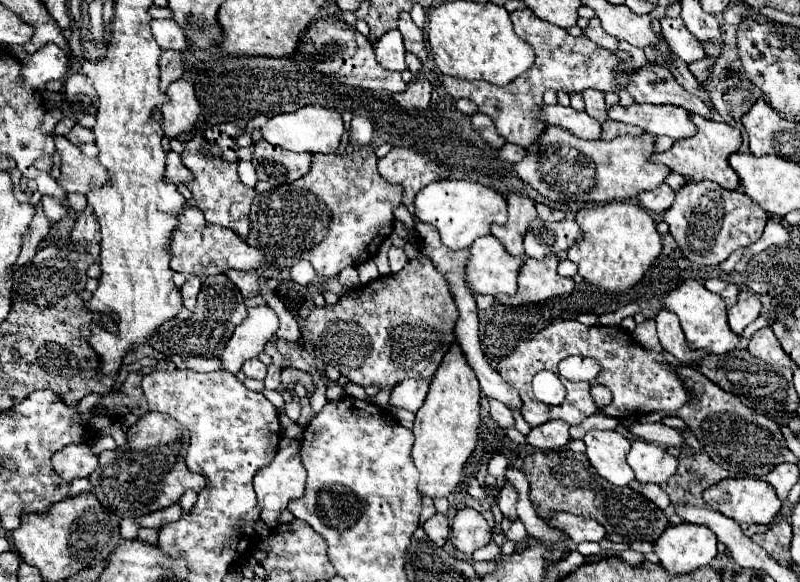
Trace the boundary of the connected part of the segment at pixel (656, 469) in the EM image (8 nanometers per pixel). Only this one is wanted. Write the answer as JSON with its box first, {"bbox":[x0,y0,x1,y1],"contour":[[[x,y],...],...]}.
{"bbox":[627,440,677,484],"contour":[[[645,440],[631,442],[627,464],[633,468],[639,482],[653,484],[665,484],[677,470],[677,458],[669,456],[665,448]]]}

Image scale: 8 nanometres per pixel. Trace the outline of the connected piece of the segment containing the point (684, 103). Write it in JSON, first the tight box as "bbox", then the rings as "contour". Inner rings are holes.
{"bbox":[621,64,715,120],"contour":[[[647,64],[631,76],[621,78],[621,84],[639,104],[675,104],[689,112],[697,112],[707,120],[713,120],[715,116],[715,110],[679,86],[665,66]]]}

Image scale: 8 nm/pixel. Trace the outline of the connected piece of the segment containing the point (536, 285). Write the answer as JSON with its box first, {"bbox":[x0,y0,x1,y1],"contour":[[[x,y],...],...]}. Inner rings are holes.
{"bbox":[497,256,573,306],"contour":[[[547,256],[545,260],[527,258],[519,272],[519,290],[513,296],[497,294],[497,302],[509,306],[521,306],[531,302],[541,302],[551,296],[569,294],[573,290],[573,278],[563,278],[557,274],[557,256]]]}

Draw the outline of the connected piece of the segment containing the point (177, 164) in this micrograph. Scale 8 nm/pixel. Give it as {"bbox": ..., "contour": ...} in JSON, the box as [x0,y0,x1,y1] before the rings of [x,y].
{"bbox":[165,152,193,184],"contour":[[[169,152],[167,154],[167,170],[165,170],[165,180],[173,182],[173,184],[189,184],[193,180],[193,174],[189,168],[185,168],[185,164],[181,162],[181,156],[177,152]]]}

